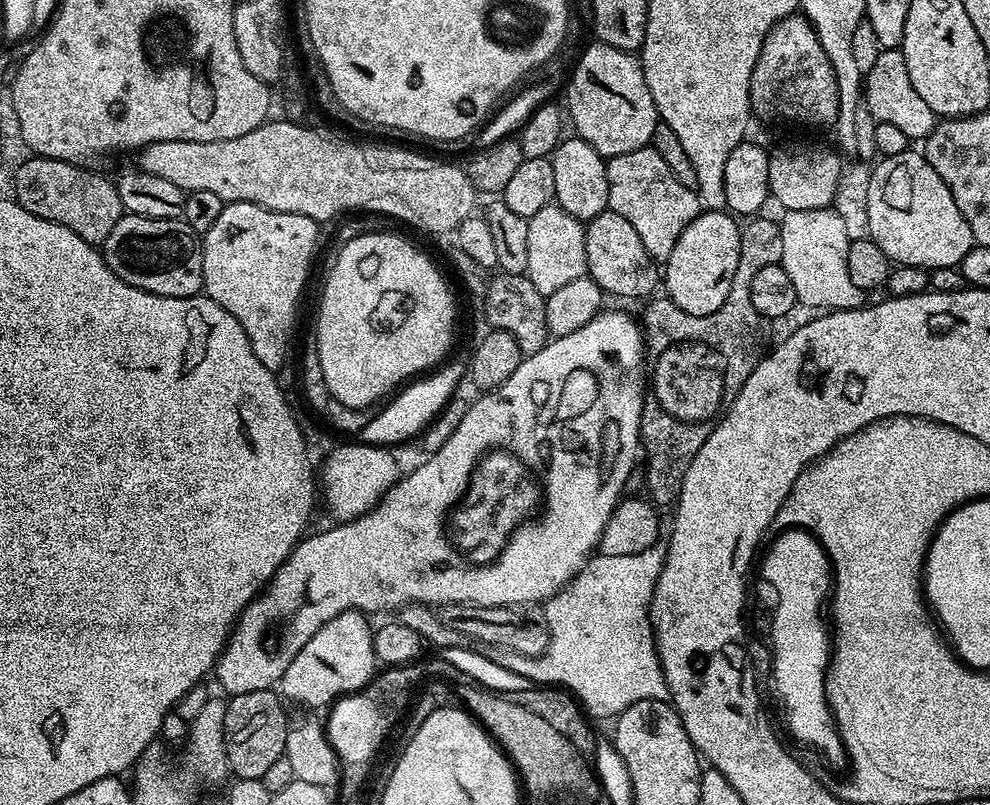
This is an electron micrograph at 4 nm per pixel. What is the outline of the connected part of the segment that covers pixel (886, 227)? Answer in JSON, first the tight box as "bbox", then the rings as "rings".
{"bbox":[869,151,974,270],"rings":[[[919,151],[885,156],[869,178],[869,237],[893,265],[931,270],[955,268],[974,246],[970,222],[958,210],[954,194],[938,178],[938,170]]]}

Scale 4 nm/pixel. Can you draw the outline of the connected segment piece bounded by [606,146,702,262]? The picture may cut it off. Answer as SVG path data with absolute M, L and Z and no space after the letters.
M650 146L611 157L606 163L606 182L608 208L614 214L622 214L622 218L634 226L638 238L642 238L642 246L646 246L646 254L657 262L670 258L670 250L674 250L678 238L682 238L682 230L702 211L699 196L674 178L670 166L662 162L662 154Z

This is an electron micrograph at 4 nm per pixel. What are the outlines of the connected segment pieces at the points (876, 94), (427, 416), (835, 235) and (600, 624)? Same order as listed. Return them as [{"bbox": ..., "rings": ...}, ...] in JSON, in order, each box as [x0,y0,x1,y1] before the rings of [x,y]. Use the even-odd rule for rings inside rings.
[{"bbox":[862,48,938,142],"rings":[[[885,48],[877,51],[876,61],[867,65],[866,75],[862,80],[862,104],[873,116],[876,124],[889,124],[902,134],[906,134],[909,142],[923,141],[936,129],[938,117],[935,112],[922,102],[918,90],[914,90],[914,82],[910,82],[910,70],[906,70],[906,58],[900,48]]]},{"bbox":[360,362,466,447],"rings":[[[452,362],[450,364],[445,363],[441,365],[439,369],[432,373],[423,375],[414,381],[411,381],[408,385],[405,385],[392,399],[394,399],[388,406],[384,407],[375,417],[372,416],[367,419],[366,425],[360,431],[360,438],[363,443],[372,444],[376,447],[393,447],[400,442],[404,442],[416,434],[421,435],[430,423],[439,416],[443,411],[447,403],[452,397],[459,391],[459,384],[462,378],[466,376],[466,366],[463,362]]]},{"bbox":[779,207,866,310],"rings":[[[834,207],[788,211],[779,223],[782,230],[782,258],[790,282],[794,282],[794,294],[801,305],[816,310],[862,308],[866,294],[850,278],[846,270],[849,238],[846,225]]]},{"bbox":[561,546,668,718],"rings":[[[657,546],[642,550],[642,554],[618,554],[617,556],[593,555],[576,577],[561,590],[562,598],[574,602],[574,614],[578,614],[580,636],[594,636],[594,702],[582,705],[589,717],[615,718],[634,702],[643,700],[668,700],[668,683],[656,653],[656,639],[652,634],[652,619],[648,604],[654,594],[654,586],[662,574],[665,549]]]}]

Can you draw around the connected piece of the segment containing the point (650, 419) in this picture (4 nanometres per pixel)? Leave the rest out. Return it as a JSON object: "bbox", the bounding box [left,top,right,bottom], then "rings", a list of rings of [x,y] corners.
{"bbox":[640,375,713,508],"rings":[[[649,375],[648,385],[644,395],[643,410],[640,415],[640,441],[642,452],[646,458],[646,472],[644,471],[644,484],[648,490],[649,499],[660,508],[671,507],[680,496],[681,484],[688,469],[688,461],[701,448],[702,443],[711,434],[713,425],[705,422],[688,424],[686,421],[677,423],[675,419],[664,416],[656,404],[656,378]]]}

